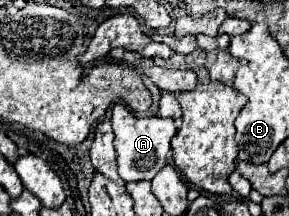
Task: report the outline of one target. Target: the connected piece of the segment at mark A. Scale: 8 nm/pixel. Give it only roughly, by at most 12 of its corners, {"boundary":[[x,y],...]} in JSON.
{"boundary":[[112,111],[118,173],[152,181],[170,163],[172,119]]}

